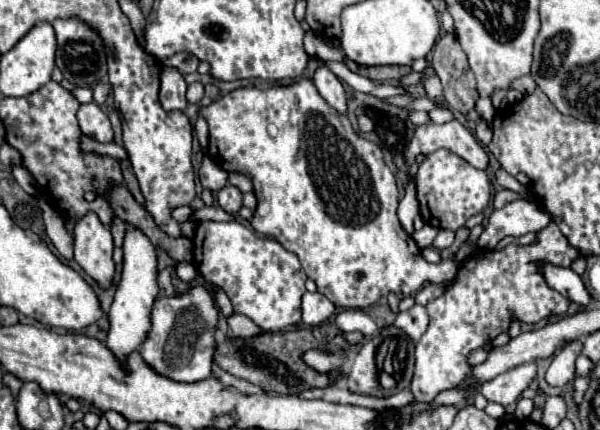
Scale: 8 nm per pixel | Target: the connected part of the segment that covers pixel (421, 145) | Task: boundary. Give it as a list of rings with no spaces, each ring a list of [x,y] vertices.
[[[452,120],[442,126],[424,126],[416,128],[412,140],[406,146],[406,162],[412,164],[418,154],[432,154],[438,148],[446,148],[478,170],[488,168],[488,154],[458,120]]]

